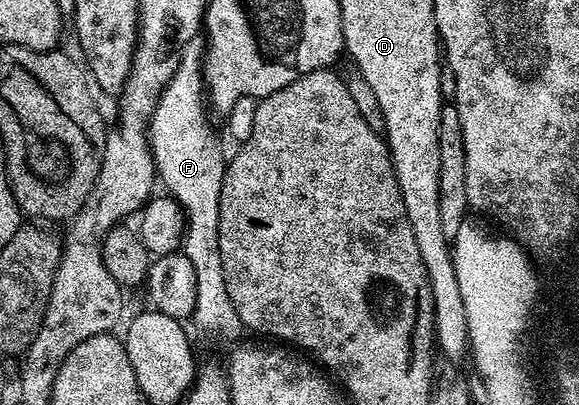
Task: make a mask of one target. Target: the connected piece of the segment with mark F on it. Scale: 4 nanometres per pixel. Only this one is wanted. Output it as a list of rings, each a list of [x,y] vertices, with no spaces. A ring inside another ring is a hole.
[[[189,52],[185,60],[189,63],[189,84],[183,85],[178,92],[170,91],[159,98],[153,120],[149,123],[149,146],[163,188],[165,184],[164,191],[180,204],[185,213],[187,227],[183,251],[187,258],[191,258],[191,266],[195,266],[192,323],[197,323],[209,336],[222,336],[225,340],[237,342],[243,335],[241,319],[239,314],[235,314],[235,306],[231,306],[231,294],[227,294],[227,282],[223,282],[223,262],[219,258],[219,198],[227,156],[221,153],[205,121],[207,96],[203,91],[202,53]],[[165,112],[169,115],[166,120]]]

